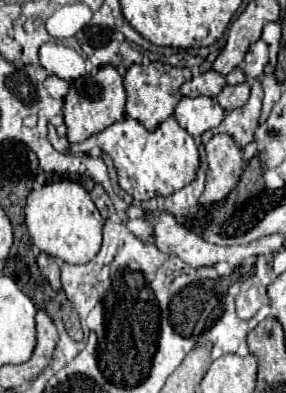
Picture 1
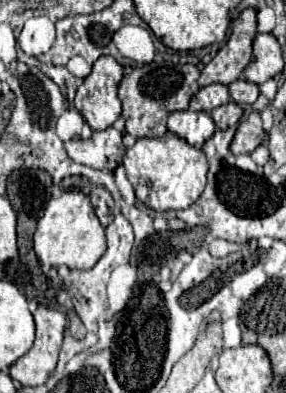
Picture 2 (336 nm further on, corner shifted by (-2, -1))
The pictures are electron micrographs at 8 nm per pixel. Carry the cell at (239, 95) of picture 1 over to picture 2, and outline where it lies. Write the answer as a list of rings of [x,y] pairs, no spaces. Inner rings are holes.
[[[230,101],[230,103],[222,105],[222,107],[216,107],[210,113],[210,117],[214,119],[214,123],[216,123],[218,129],[228,129],[230,125],[238,125],[238,121],[242,117],[242,107],[236,105],[234,101]]]

